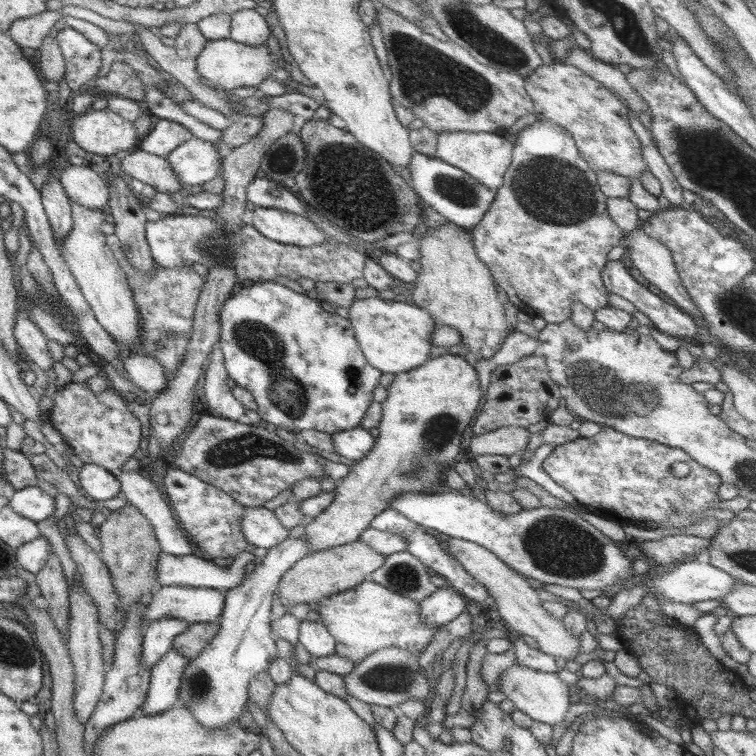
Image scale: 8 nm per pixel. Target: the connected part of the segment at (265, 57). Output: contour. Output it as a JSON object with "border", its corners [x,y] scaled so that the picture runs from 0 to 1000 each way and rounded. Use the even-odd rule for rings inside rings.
{"border":[[[303,50],[275,54],[259,79],[259,93],[263,101],[292,122],[310,119],[310,116],[328,116],[328,114],[341,115],[349,106],[354,106],[356,101],[377,99],[376,86],[373,74],[370,78],[357,74],[352,58],[331,62],[308,56]],[[366,85],[370,90],[365,87]]]}

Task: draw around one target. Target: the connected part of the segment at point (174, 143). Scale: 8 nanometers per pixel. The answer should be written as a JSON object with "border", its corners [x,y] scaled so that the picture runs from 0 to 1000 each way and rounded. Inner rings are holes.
{"border":[[[205,159],[201,172],[185,188],[183,196],[196,204],[221,208],[235,192],[251,185],[254,175],[226,159]]]}

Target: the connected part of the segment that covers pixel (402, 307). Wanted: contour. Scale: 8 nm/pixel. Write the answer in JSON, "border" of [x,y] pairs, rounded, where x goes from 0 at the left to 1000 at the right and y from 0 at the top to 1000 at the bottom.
{"border":[[[501,392],[470,396],[456,417],[468,434],[471,452],[487,481],[503,492],[525,496],[561,481],[569,474],[569,446],[577,426],[566,413],[542,398],[515,398]]]}

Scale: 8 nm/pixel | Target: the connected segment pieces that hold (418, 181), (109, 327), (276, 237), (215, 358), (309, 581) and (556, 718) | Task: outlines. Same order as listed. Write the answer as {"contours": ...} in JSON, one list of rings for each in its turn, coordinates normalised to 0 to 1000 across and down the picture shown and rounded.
{"contours":[[[[549,200],[540,216],[544,249],[550,254],[558,269],[569,270],[591,294],[603,299],[623,303],[638,291],[648,271],[653,269],[655,255],[646,253],[638,243],[630,241],[624,233],[601,218],[573,206],[565,206]]],[[[94,267],[95,303],[85,311],[82,321],[75,324],[85,347],[90,351],[98,370],[108,385],[114,399],[120,405],[127,423],[140,439],[165,463],[173,466],[185,458],[185,415],[177,402],[177,389],[168,374],[165,360],[160,356],[148,329],[140,321],[132,296],[140,282],[111,275]]],[[[343,272],[336,274],[333,283],[336,287],[332,299],[336,299],[354,317],[394,327],[411,327],[434,320],[431,308],[418,299],[419,295],[414,295],[410,290],[405,291],[402,286],[394,286],[378,278]]],[[[288,455],[278,467],[270,495],[271,548],[304,557],[324,556],[323,537],[307,522],[307,511],[302,508],[294,460]]],[[[478,716],[444,722],[426,729],[413,729],[381,751],[369,769],[368,794],[376,803],[392,799],[418,799],[439,786],[455,783],[474,775],[485,762],[505,749],[511,735],[500,733],[495,725],[483,722]]],[[[680,877],[663,892],[659,910],[672,926],[677,926],[683,938],[693,942],[705,954],[728,958],[731,962],[746,952],[749,942],[754,937],[754,906],[743,902],[733,890],[713,889],[684,881]]]]}

